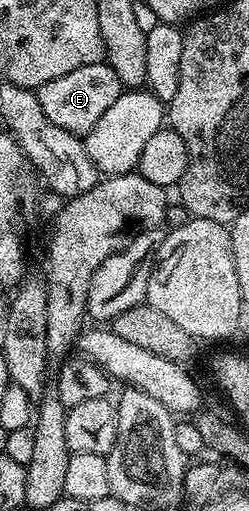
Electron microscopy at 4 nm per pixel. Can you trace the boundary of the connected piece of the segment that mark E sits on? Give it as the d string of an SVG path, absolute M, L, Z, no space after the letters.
M107 61L82 65L82 69L74 69L74 73L66 73L66 77L54 77L54 81L46 81L46 85L38 89L42 113L46 113L46 117L54 121L54 125L77 133L92 131L106 109L110 109L110 105L118 101L121 93L118 73L114 73Z

